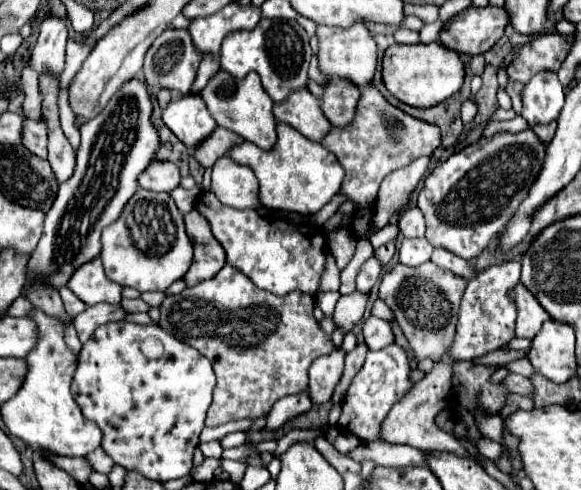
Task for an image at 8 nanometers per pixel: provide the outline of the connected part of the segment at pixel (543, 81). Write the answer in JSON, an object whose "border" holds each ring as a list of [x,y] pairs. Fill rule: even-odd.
{"border":[[[543,70],[523,86],[521,116],[527,118],[531,126],[549,124],[551,120],[559,118],[559,112],[563,108],[563,98],[565,92],[557,78],[557,72]]]}

